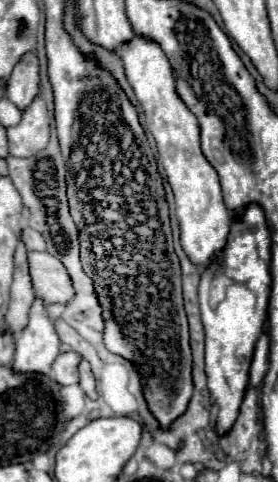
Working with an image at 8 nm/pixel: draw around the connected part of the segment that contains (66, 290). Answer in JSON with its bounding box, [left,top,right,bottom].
[29,252,75,304]

